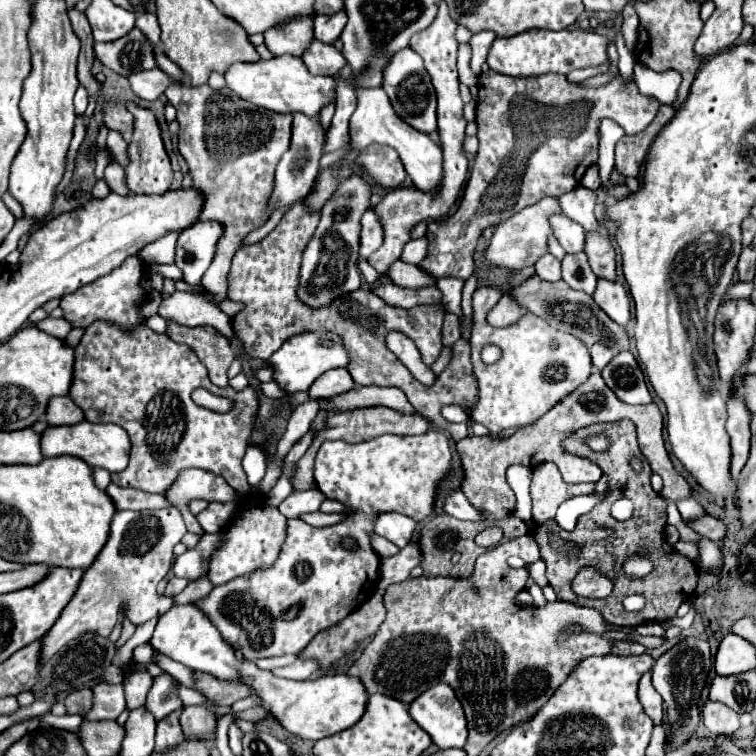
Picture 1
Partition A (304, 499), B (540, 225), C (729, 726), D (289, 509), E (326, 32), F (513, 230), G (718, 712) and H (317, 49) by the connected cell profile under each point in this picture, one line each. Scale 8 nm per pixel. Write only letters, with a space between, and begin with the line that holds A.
A D
B F
C G
E
H

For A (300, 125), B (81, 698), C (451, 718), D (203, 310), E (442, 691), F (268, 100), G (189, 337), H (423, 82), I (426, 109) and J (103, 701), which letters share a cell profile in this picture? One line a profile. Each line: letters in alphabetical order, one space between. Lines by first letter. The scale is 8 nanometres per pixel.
A
B
C E
D
F
G
H I
J

